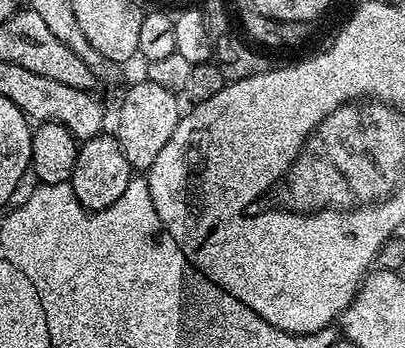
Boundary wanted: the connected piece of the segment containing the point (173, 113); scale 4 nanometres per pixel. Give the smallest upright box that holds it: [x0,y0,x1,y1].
[115,77,183,173]

